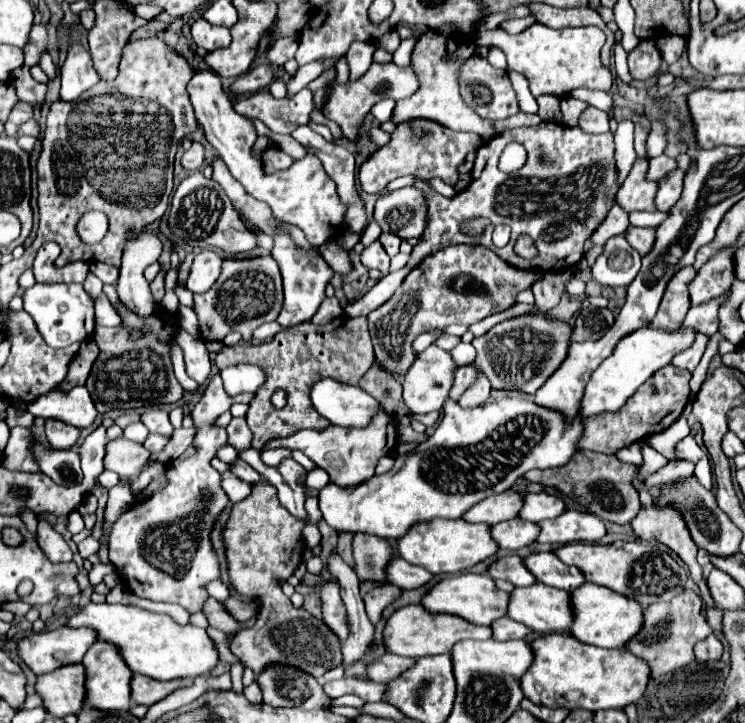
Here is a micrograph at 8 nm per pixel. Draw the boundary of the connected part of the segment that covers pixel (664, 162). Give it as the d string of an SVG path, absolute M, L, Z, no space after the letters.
M658 156L658 158L652 158L650 160L650 168L646 172L646 178L650 181L658 181L658 178L662 178L666 172L674 170L676 168L676 162L674 158L668 158L668 156Z

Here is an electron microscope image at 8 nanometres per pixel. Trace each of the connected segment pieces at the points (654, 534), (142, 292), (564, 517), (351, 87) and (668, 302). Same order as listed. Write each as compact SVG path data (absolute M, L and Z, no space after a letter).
M652 506L652 508L648 508L648 510L640 510L640 512L638 512L638 516L632 520L632 528L634 528L634 532L636 532L642 540L658 540L658 542L666 544L670 550L674 550L674 552L682 558L682 562L690 568L692 580L694 580L694 582L698 584L698 588L700 588L700 596L702 596L702 598L706 600L706 604L708 604L708 624L710 624L710 626L722 626L722 612L712 606L712 598L710 598L708 586L706 586L706 582L702 580L702 568L700 568L698 562L696 562L696 552L698 552L698 548L696 548L694 540L690 538L688 528L686 528L682 516L680 516L676 510L672 510L672 508L656 510L656 508Z
M140 232L134 240L126 244L122 266L120 266L120 280L116 284L120 302L140 314L140 318L150 318L158 312L158 302L152 296L150 284L144 278L146 266L158 260L162 254L162 242L152 232Z
M566 510L564 514L560 514L560 518L544 520L538 526L540 534L536 542L540 544L598 542L606 534L606 526L598 516L578 510Z
M386 62L386 64L372 64L368 68L368 72L358 78L356 82L346 82L344 86L336 86L334 82L330 84L330 92L328 92L328 100L326 106L322 108L322 114L330 120L334 120L346 138L356 140L358 136L358 126L362 124L364 116L370 112L370 108L384 100L384 98L392 98L392 100L402 100L412 96L418 90L418 78L414 74L412 68L400 68L394 62Z
M686 266L684 270L678 270L676 276L666 286L664 298L660 302L658 314L654 320L648 324L648 328L662 328L662 330L676 330L676 326L682 324L688 308L690 308L690 298L688 298L688 284L696 276L694 266Z

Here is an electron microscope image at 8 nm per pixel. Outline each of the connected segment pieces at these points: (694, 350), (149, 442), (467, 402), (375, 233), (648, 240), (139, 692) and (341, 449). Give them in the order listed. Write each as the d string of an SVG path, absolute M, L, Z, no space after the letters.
M696 334L692 346L688 350L682 350L682 354L676 354L676 358L672 358L672 366L676 368L684 368L684 370L690 370L694 372L694 368L698 366L702 354L704 354L704 348L706 348L706 342L708 342L708 336L704 334Z
M148 434L144 446L150 452L158 452L158 450L162 450L166 446L166 442L168 442L168 436L164 436L164 434Z
M472 364L472 366L476 368L476 382L458 400L458 404L466 406L466 408L480 406L482 402L488 400L488 394L490 394L490 382L488 382L488 378L482 374L482 370L476 364Z
M372 220L365 233L361 238L361 243L364 244L365 247L369 246L372 242L377 240L382 233L380 226L377 224L375 220Z
M628 226L626 230L626 240L640 252L640 256L648 254L652 244L654 244L654 232L656 228L636 228L636 226Z
M134 674L132 676L132 702L152 706L158 700L162 700L164 696L168 696L170 692L174 692L176 688L190 686L190 684L192 684L190 678L176 678L176 680L160 682L160 680L142 676L142 674Z
M380 406L380 410L372 416L372 422L366 428L342 428L342 426L328 426L326 430L300 430L286 438L272 438L266 442L264 448L290 448L304 452L316 466L328 472L330 480L340 486L358 486L360 482L368 480L374 474L374 468L382 456L389 454L391 447L397 443L396 422L392 416Z

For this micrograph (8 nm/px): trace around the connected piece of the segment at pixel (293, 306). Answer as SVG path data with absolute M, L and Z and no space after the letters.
M276 234L274 236L272 258L280 264L282 278L284 278L284 306L282 306L282 312L280 312L276 322L282 328L288 328L288 326L294 326L294 324L310 320L316 314L316 310L320 308L322 300L326 298L324 288L330 282L330 276L334 274L332 268L324 262L322 256L306 254L304 250L296 248L288 234Z

